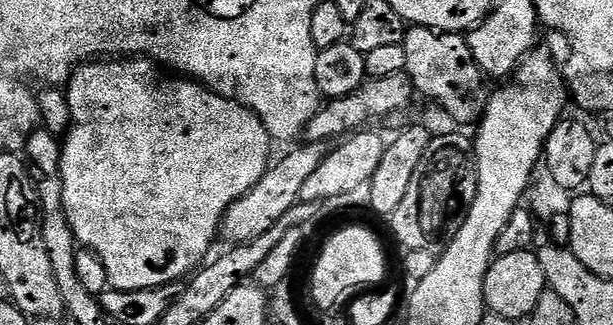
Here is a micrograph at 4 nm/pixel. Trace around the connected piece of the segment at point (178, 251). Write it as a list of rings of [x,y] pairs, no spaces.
[[[94,59],[78,65],[76,71],[69,77],[65,89],[65,98],[69,101],[71,109],[71,124],[68,133],[64,134],[61,146],[61,182],[65,218],[78,246],[99,255],[99,259],[103,259],[103,267],[107,267],[110,286],[123,291],[163,287],[188,278],[210,256],[209,248],[212,247],[213,240],[215,242],[218,240],[221,220],[225,218],[225,212],[229,210],[230,205],[243,195],[247,195],[247,191],[251,191],[255,183],[263,179],[271,164],[271,156],[269,157],[271,138],[259,115],[251,112],[246,105],[214,93],[196,79],[186,79],[181,75],[161,77],[160,72],[162,73],[162,70],[148,59]]]

